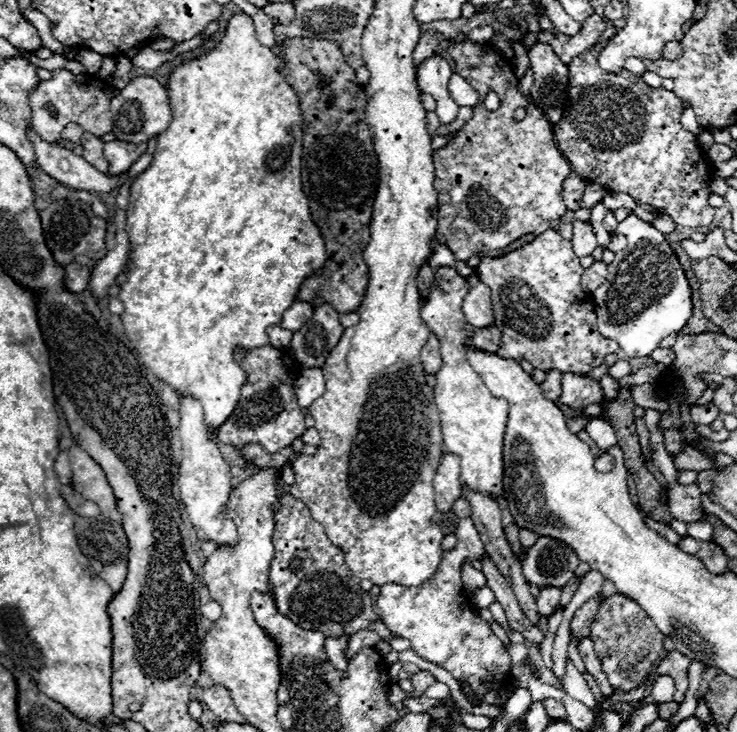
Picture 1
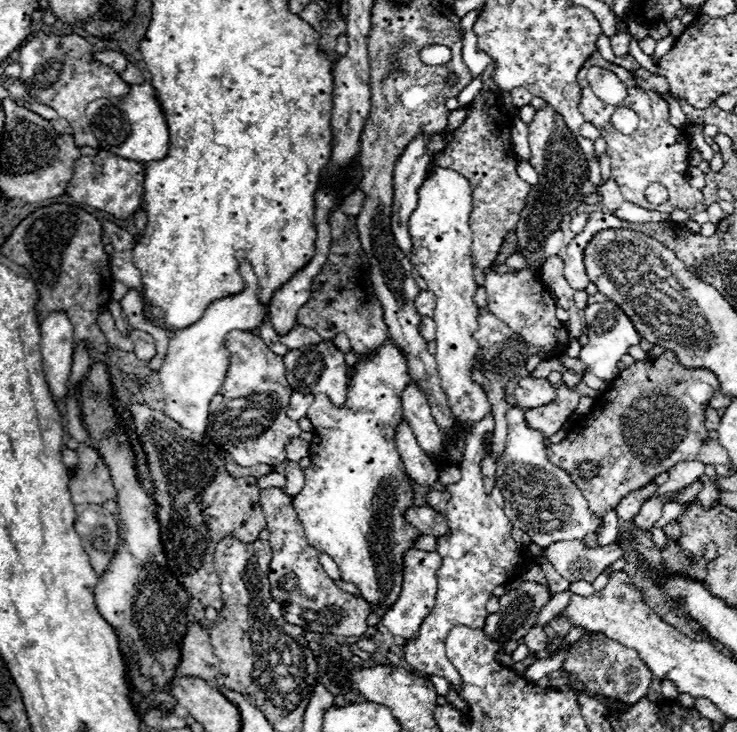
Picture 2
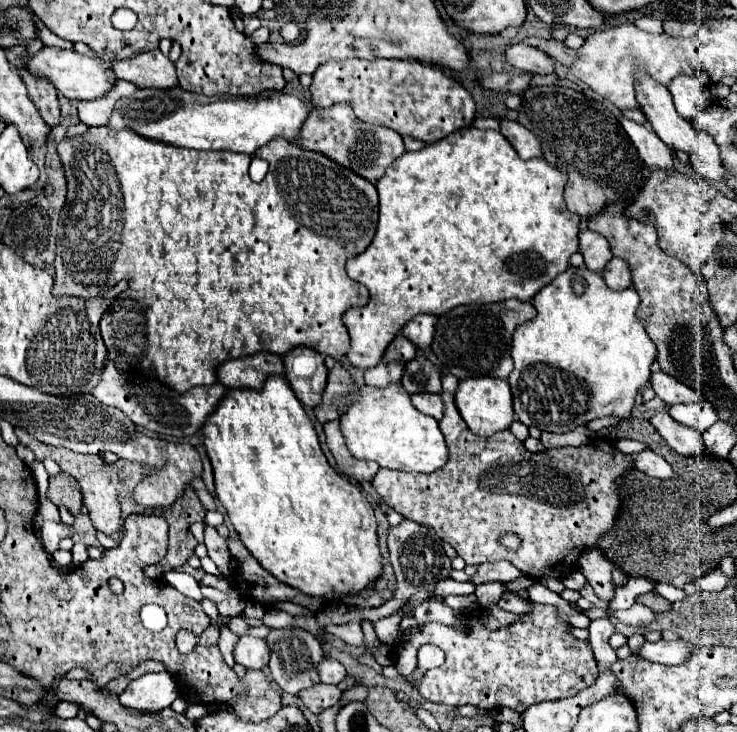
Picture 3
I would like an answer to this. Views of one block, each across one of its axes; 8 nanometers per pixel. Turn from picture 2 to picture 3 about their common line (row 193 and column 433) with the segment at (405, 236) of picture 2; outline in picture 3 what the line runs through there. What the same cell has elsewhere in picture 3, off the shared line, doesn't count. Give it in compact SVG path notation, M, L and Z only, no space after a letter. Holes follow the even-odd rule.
M416 394L416 396L412 396L412 404L420 412L424 412L436 420L440 420L444 416L444 400L440 394Z

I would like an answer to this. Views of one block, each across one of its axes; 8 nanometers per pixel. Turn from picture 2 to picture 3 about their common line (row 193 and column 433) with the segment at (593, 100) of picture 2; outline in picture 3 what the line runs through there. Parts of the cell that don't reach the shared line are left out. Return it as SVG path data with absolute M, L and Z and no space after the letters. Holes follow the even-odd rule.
M530 600L528 604L528 614L522 614L516 622L496 630L490 630L484 624L484 614L480 610L466 616L466 630L442 622L426 622L418 634L402 634L402 640L394 646L394 666L402 676L408 676L418 666L416 654L420 646L434 644L444 650L446 662L422 676L418 692L430 702L454 708L472 704L482 710L512 708L524 712L536 702L568 698L593 684L598 668L590 644L570 634L572 626L560 616L556 606L534 604Z

